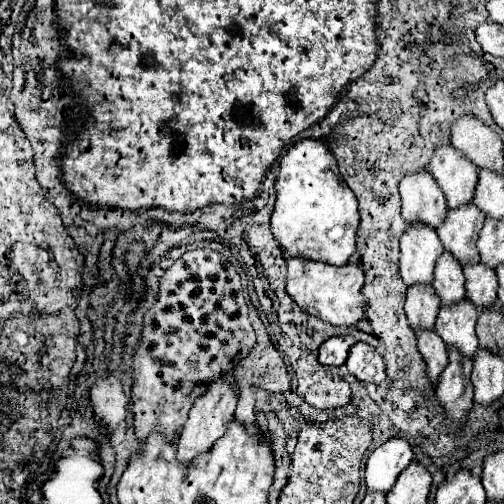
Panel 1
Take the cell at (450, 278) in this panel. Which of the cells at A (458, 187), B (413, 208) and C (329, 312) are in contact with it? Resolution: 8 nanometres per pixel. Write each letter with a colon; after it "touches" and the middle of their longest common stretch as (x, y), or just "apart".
A: apart
B: apart
C: apart

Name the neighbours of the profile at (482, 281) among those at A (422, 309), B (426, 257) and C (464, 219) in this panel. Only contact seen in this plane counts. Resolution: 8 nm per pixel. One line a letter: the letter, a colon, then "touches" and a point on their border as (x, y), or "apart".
A: apart
B: apart
C: touches (471, 262)

